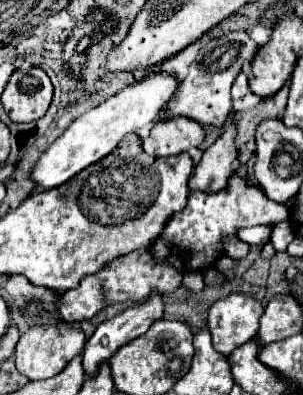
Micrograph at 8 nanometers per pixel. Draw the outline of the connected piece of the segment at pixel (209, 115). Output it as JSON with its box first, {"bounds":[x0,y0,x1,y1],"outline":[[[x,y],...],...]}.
{"bounds":[168,32,258,128],"outline":[[[226,32],[220,38],[212,38],[206,42],[196,60],[190,64],[188,76],[178,84],[176,96],[168,102],[168,114],[170,116],[188,116],[196,120],[198,124],[212,124],[216,128],[224,126],[224,120],[228,112],[232,110],[230,102],[230,88],[236,76],[240,74],[244,64],[250,64],[258,52],[258,44],[244,32]]]}

